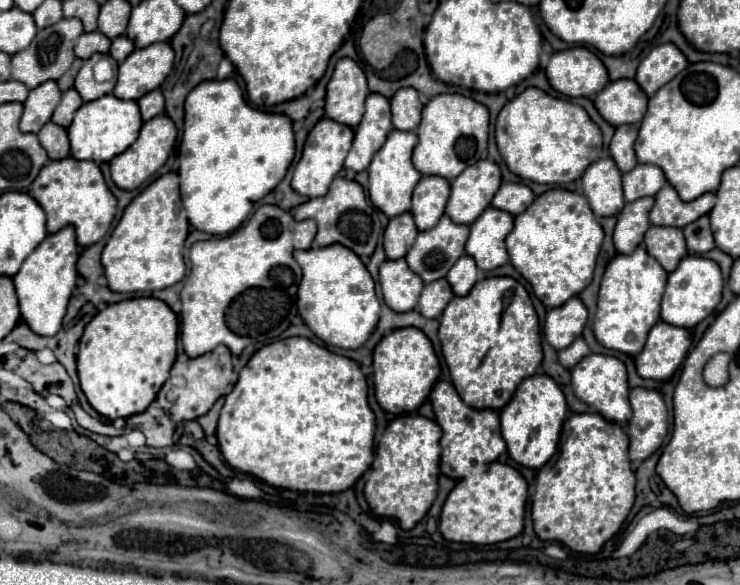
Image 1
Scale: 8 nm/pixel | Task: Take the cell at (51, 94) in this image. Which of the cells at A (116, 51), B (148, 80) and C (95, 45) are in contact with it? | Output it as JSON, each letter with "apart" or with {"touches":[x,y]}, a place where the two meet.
{"A":"apart","B":"apart","C":"apart"}

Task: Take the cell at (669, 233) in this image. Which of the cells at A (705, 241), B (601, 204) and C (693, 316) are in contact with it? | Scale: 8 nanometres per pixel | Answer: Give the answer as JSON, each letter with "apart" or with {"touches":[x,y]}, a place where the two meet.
{"A":{"touches":[685,241]},"B":"apart","C":{"touches":[677,265]}}

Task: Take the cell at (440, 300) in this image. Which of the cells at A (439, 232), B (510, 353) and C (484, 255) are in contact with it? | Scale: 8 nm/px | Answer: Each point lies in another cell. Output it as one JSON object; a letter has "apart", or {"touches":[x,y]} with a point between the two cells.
{"A":{"touches":[434,280]},"B":{"touches":[446,306]},"C":"apart"}

